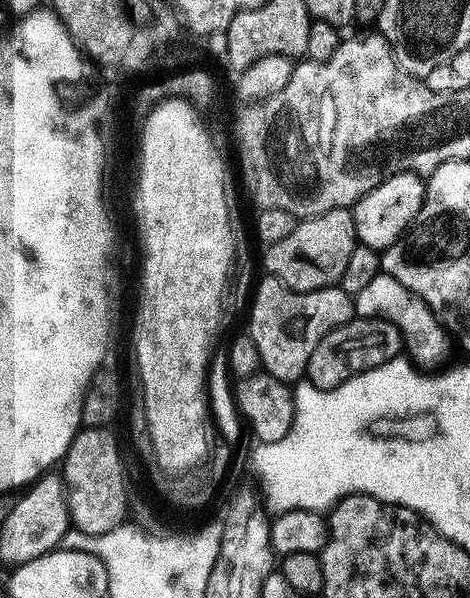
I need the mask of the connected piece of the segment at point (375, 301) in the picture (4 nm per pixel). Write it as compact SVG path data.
M380 273L354 295L357 315L361 318L381 318L392 322L404 336L406 350L413 359L421 358L424 362L438 362L448 354L450 335L444 325L436 319L434 311L423 302L406 284L398 284L394 276Z

